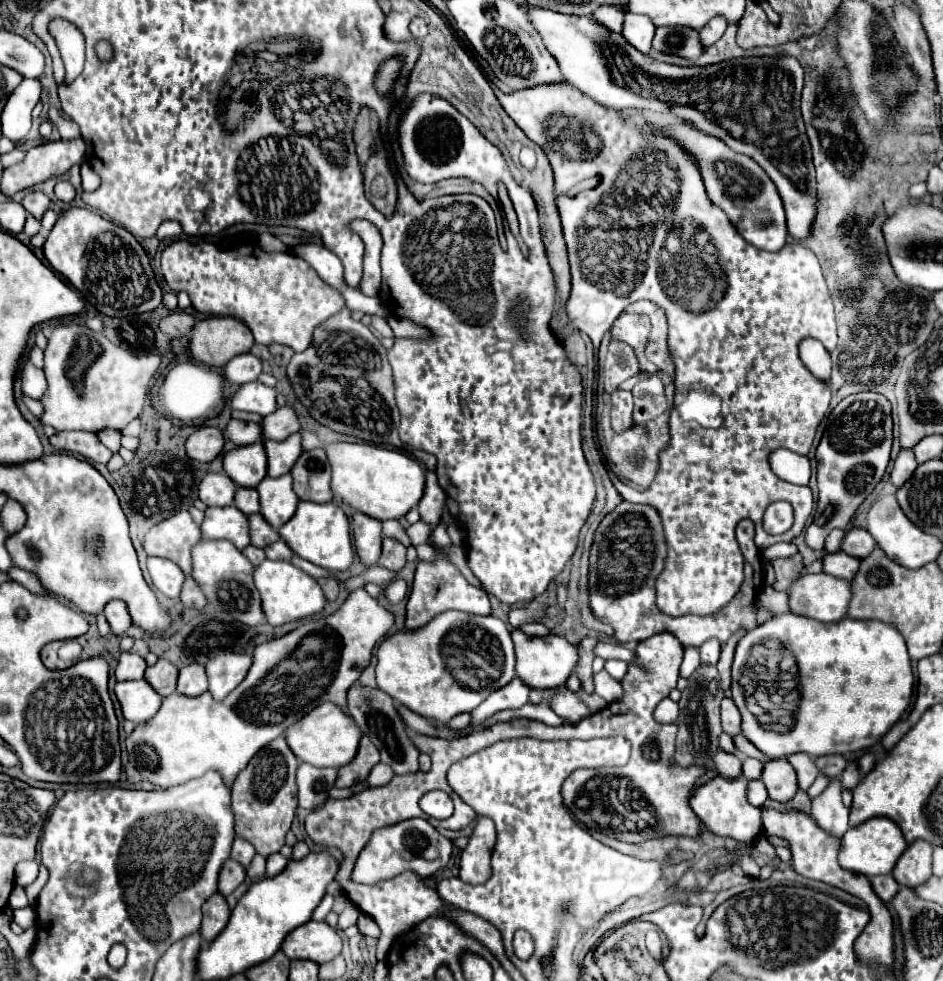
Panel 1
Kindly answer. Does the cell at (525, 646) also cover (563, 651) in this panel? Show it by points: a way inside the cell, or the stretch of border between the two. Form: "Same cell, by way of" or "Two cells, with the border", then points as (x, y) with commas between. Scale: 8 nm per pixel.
Same cell, by way of (544, 654)

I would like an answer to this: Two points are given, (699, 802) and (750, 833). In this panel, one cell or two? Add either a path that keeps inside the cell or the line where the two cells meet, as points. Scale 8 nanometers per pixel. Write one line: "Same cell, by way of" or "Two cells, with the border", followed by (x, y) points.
Same cell, by way of (721, 824)

